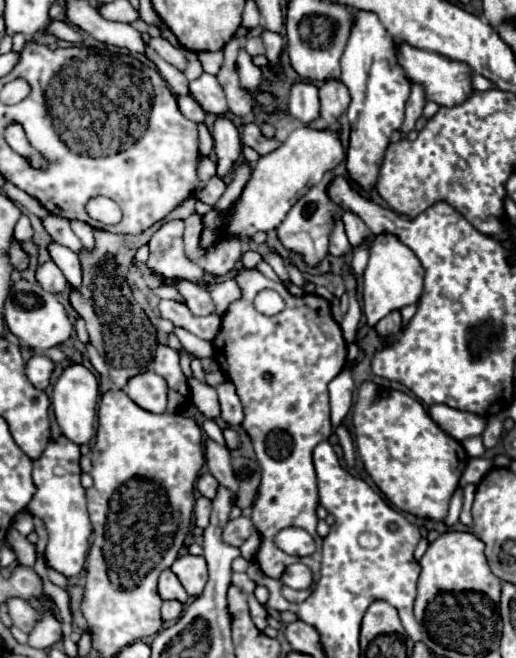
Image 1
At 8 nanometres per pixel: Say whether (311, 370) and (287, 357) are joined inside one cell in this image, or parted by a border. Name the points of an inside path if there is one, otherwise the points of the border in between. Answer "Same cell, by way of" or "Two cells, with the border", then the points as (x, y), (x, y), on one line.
Same cell, by way of (301, 360)

